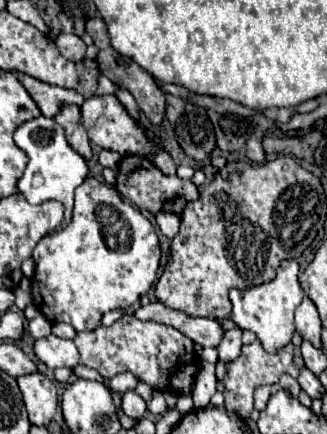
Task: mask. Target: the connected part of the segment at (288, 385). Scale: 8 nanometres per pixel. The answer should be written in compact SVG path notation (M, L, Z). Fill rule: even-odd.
M286 373L280 377L280 387L282 387L284 391L288 391L292 397L298 397L298 393L300 393L300 385L298 385L298 381L296 381L294 377L286 375Z

